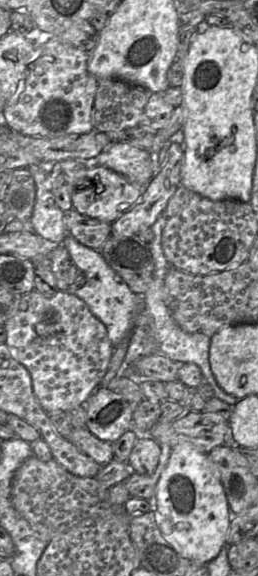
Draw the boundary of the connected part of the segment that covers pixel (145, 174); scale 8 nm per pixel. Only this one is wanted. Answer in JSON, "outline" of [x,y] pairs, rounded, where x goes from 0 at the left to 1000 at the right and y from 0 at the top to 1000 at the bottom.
{"outline":[[[434,247],[368,274],[364,286],[415,290],[547,326],[597,307],[597,278],[578,262],[492,247]]]}

